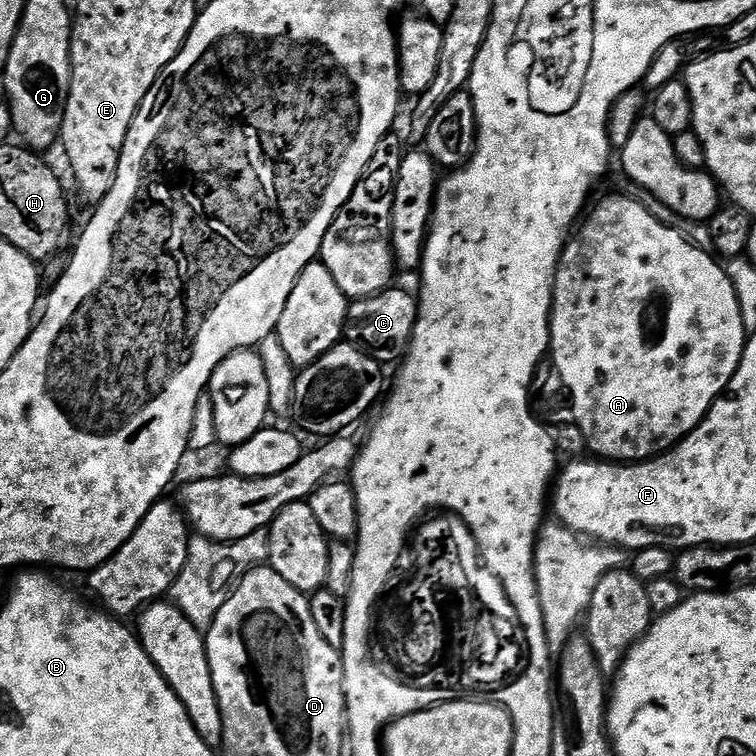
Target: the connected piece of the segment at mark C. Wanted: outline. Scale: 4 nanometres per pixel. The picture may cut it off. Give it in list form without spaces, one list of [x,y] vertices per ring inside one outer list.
[[[389,286],[377,296],[354,300],[348,305],[347,343],[385,365],[403,361],[416,326],[417,297],[396,287]]]

